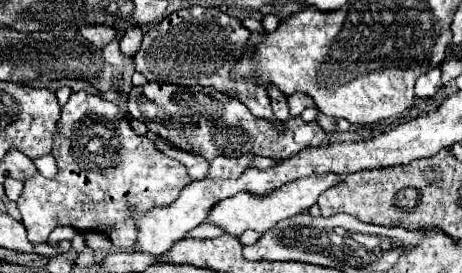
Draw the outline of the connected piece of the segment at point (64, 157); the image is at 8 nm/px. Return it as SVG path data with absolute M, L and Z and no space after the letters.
M87 91L71 93L71 99L61 109L57 133L59 143L57 147L53 147L53 157L59 167L57 177L43 179L35 175L25 179L23 193L17 199L17 209L21 211L21 221L31 243L47 243L47 235L55 227L73 227L83 231L101 231L111 239L115 247L133 249L137 243L137 227L131 213L147 213L153 207L167 207L179 197L181 189L191 183L191 177L183 163L157 151L153 139L137 135L121 109L101 95L93 95Z

